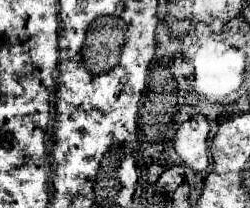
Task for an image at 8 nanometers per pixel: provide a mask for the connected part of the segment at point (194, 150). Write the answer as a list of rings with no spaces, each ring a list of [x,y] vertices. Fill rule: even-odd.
[[[197,114],[183,122],[175,134],[175,150],[191,170],[205,170],[209,166],[209,130],[207,116]]]

